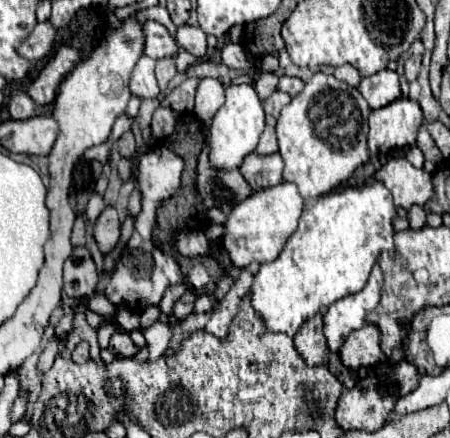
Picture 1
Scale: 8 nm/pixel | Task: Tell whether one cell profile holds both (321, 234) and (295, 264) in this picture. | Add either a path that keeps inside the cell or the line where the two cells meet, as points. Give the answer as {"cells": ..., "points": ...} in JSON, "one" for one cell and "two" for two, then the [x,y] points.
{"cells":"one","points":[[315,255]]}

